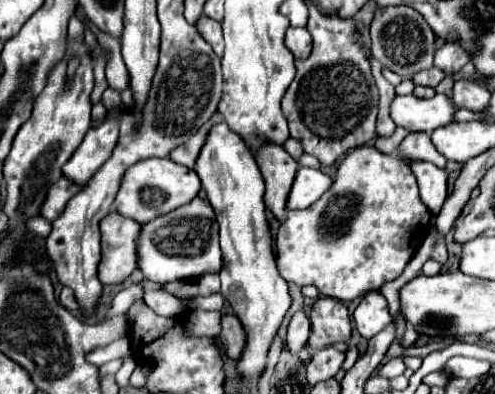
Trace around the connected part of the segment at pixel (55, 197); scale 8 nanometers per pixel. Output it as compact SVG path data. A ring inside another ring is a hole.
M60 178L56 184L50 186L48 190L48 196L42 204L42 210L40 214L48 220L48 222L54 222L60 212L64 212L64 206L68 204L68 198L72 198L72 194L78 194L82 190L82 186L78 186L76 182L72 182L70 178Z

